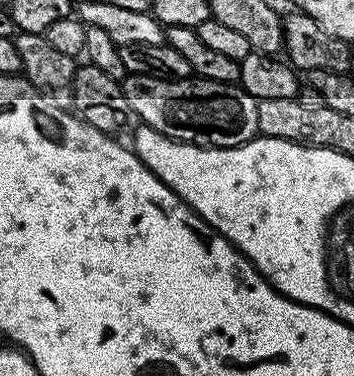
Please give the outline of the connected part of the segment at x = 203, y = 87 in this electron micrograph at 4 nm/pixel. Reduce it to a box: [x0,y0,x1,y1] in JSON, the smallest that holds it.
[123,76,259,148]

